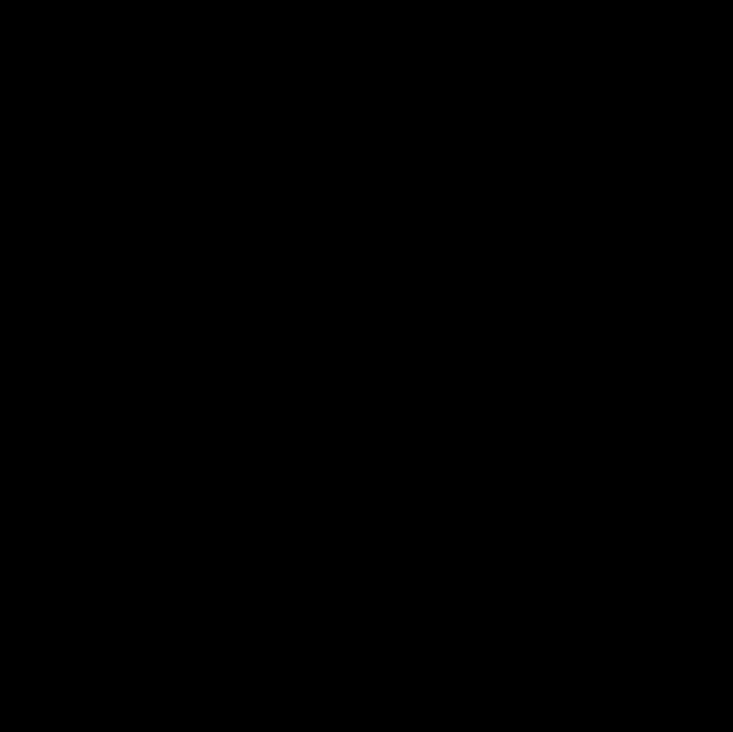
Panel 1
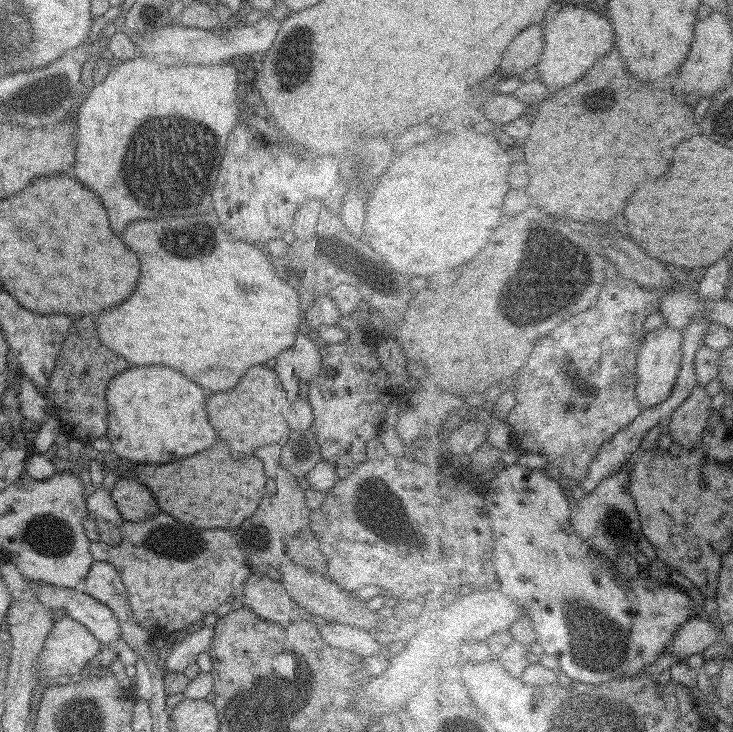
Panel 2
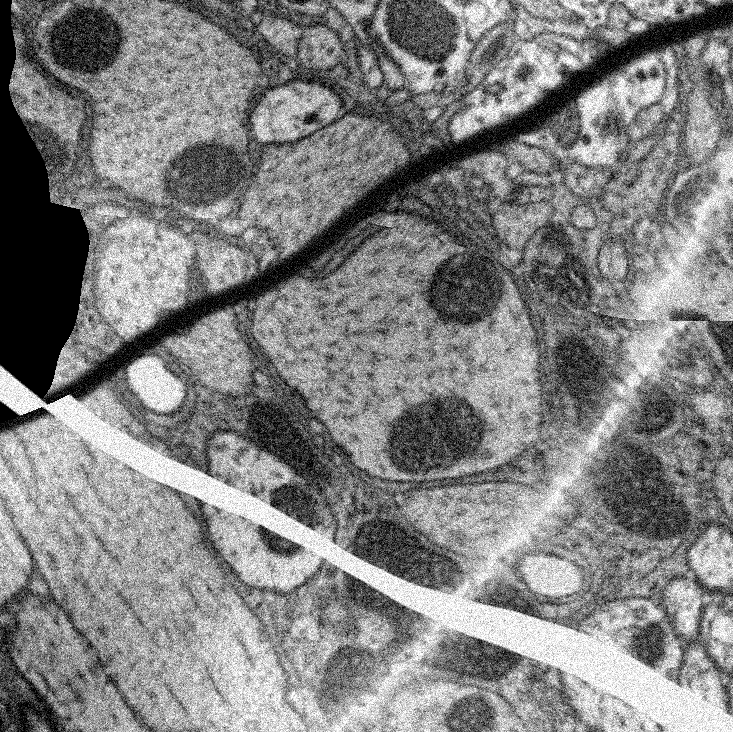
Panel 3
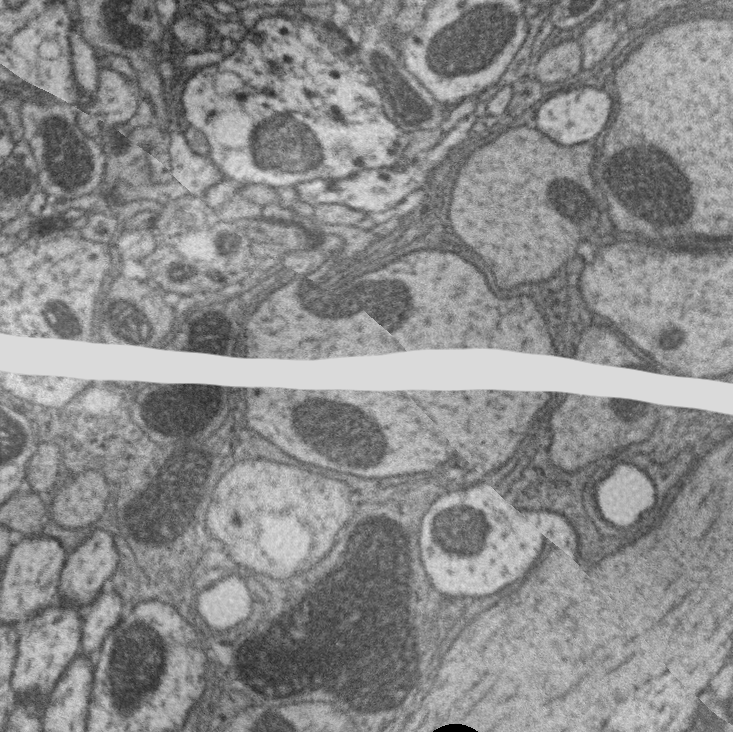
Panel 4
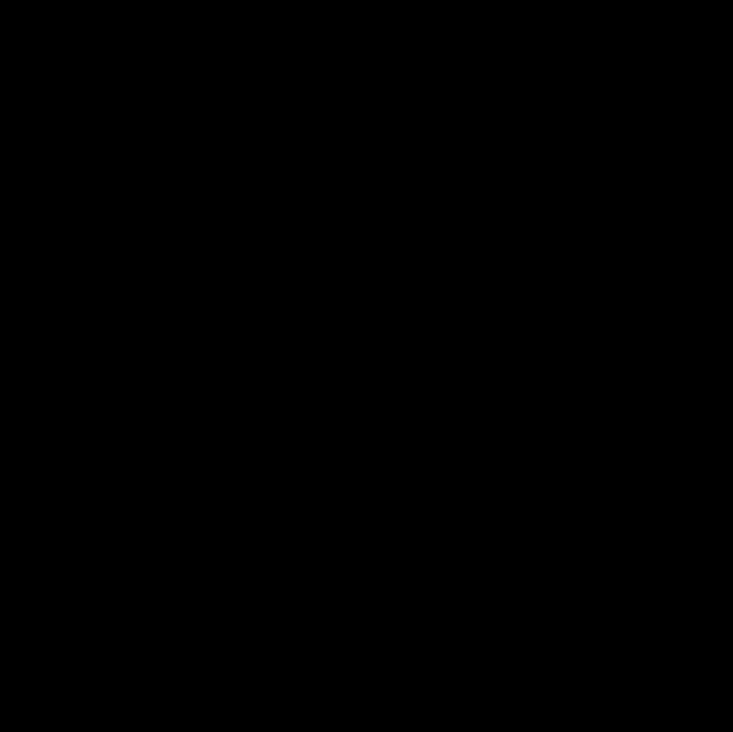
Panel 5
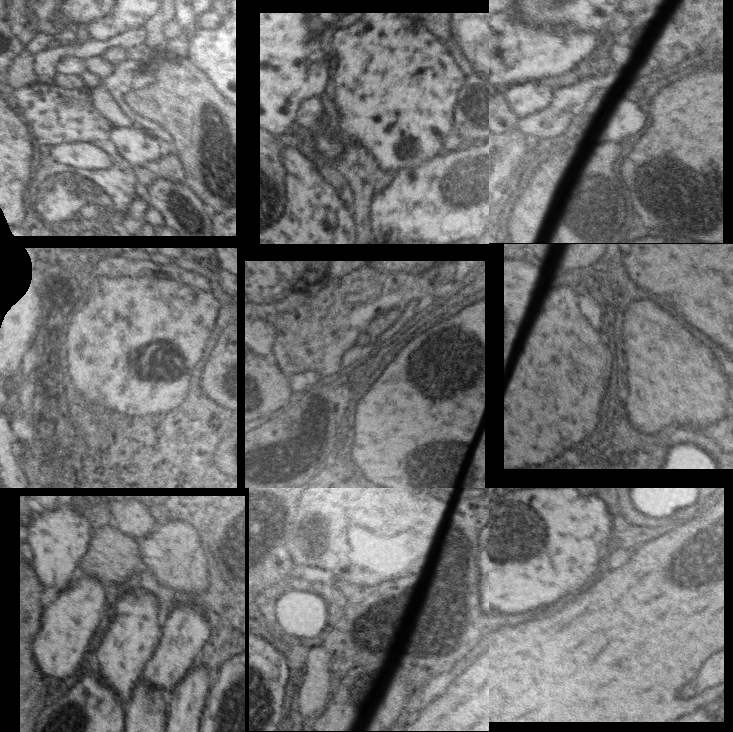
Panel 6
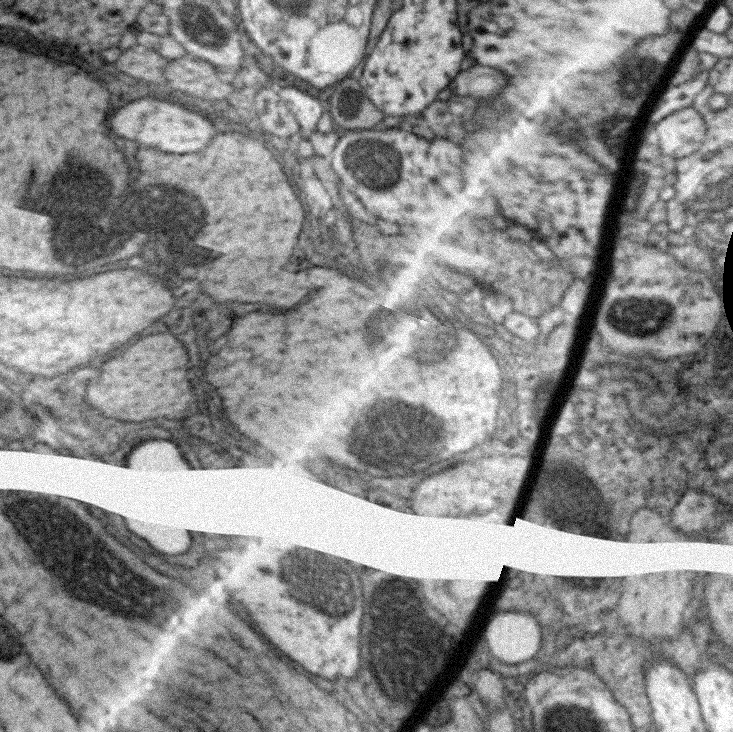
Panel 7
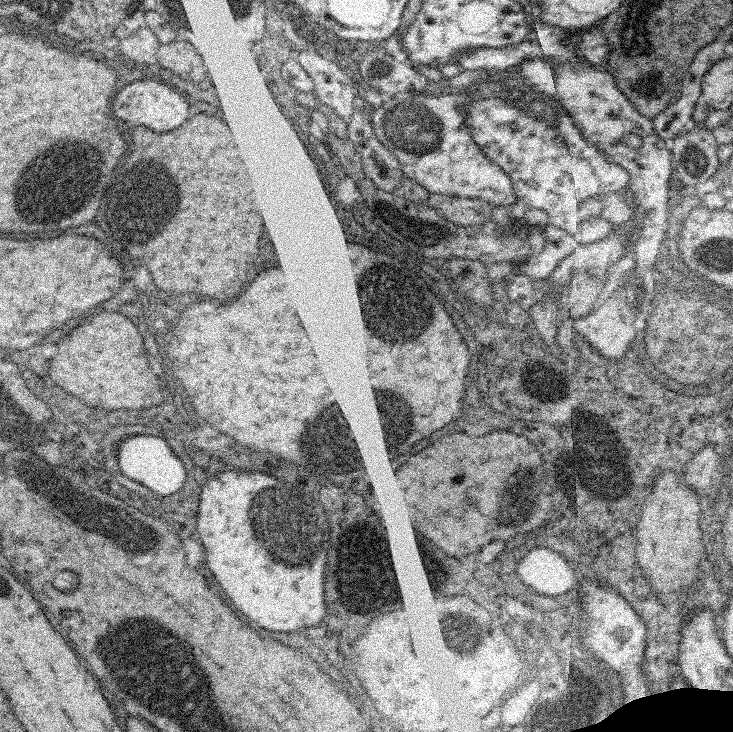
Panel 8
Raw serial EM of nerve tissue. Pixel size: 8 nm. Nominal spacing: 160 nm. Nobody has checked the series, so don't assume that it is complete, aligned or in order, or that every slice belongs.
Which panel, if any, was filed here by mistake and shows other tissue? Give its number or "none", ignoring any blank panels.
2

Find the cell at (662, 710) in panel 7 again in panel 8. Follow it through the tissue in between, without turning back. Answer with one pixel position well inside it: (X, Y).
(705, 666)

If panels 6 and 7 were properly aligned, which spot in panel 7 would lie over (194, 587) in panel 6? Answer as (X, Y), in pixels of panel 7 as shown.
(636, 592)

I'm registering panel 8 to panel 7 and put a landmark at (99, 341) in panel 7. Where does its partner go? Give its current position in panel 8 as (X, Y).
(64, 307)

